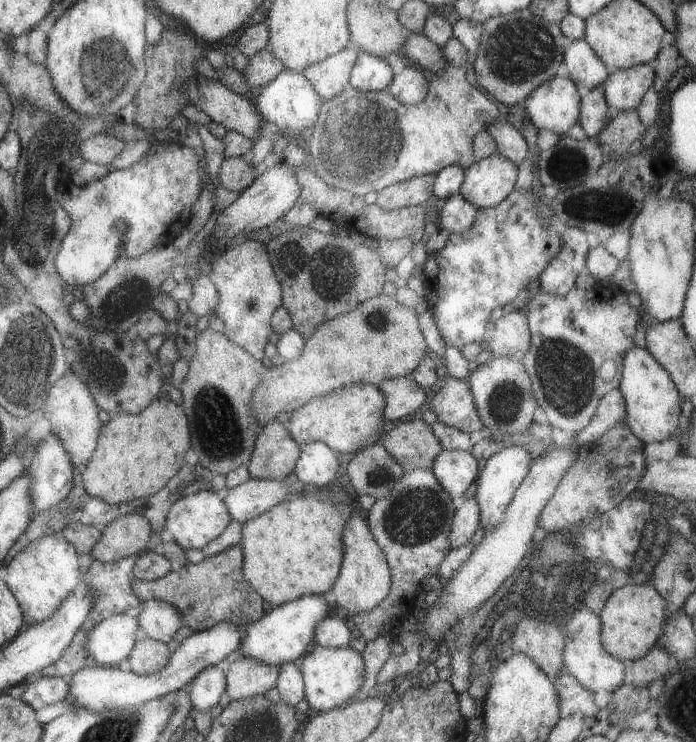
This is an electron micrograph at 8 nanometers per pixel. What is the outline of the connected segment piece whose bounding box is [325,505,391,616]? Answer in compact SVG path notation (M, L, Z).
M352 506L349 514L348 526L342 530L342 542L344 542L344 558L338 580L334 582L332 590L325 594L328 601L333 602L334 607L346 608L350 616L377 607L390 592L391 576L389 566L378 543L374 540L374 535L370 532L364 513L358 506Z

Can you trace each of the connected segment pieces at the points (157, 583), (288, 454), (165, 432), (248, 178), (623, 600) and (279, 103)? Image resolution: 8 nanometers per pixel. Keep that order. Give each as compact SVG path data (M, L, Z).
M239 544L229 546L197 564L188 562L180 570L170 571L159 579L145 581L132 577L131 587L140 602L156 599L176 607L183 618L184 626L190 626L193 632L205 631L218 623L232 623L246 628L250 623L260 620L268 606L248 581L242 578L242 554Z
M273 421L261 428L247 462L252 479L288 479L301 453L301 446L282 423Z
M158 397L136 416L114 416L100 430L96 452L89 458L90 462L82 468L85 491L94 498L102 499L108 504L124 504L136 498L148 498L156 494L182 468L184 454L190 450L190 428L182 406Z
M226 157L219 168L217 184L220 189L245 191L258 176L255 166L243 157Z
M598 581L590 587L590 592L583 595L583 606L588 610L599 614L602 621L601 641L608 654L618 657L620 660L638 660L649 650L655 647L656 641L663 633L662 626L666 621L666 599L649 583L641 585L626 585L615 589L611 582Z
M283 70L263 86L255 99L253 103L263 122L274 122L281 132L291 137L307 126L313 126L323 105L322 97L312 88L308 79L301 72L290 70Z

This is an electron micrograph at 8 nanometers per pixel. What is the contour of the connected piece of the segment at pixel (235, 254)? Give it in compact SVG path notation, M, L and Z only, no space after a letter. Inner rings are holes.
M247 239L226 249L215 261L209 279L216 287L219 303L214 312L226 325L223 332L234 344L262 360L272 332L271 316L281 305L282 287L273 269L268 249L261 241Z

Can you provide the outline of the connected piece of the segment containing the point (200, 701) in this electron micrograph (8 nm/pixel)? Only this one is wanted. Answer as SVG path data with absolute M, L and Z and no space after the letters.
M219 665L203 668L192 680L189 697L193 708L204 712L211 710L224 694L227 682Z

